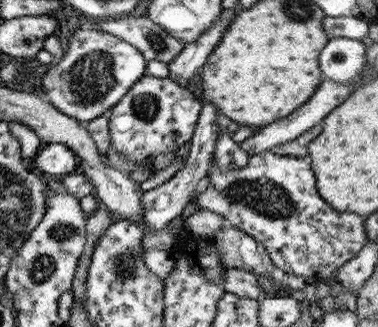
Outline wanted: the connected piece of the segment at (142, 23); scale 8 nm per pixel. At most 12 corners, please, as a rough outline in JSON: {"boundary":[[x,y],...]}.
{"boundary":[[144,16],[91,26],[136,47],[146,61],[168,65],[184,50]]}

